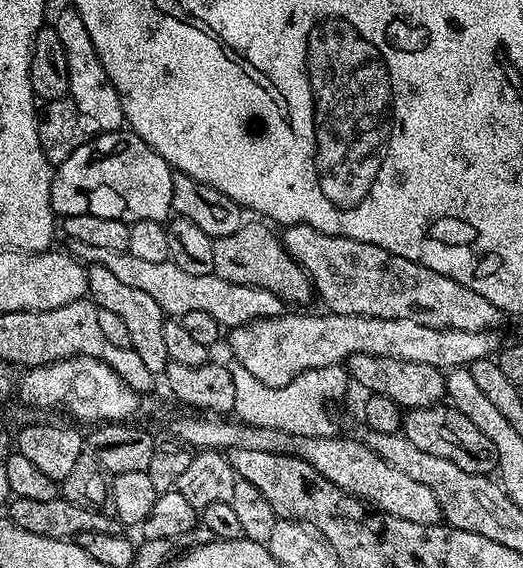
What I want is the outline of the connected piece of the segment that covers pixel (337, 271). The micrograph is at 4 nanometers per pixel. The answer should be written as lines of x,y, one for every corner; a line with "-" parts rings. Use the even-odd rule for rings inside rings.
302,223
286,227
279,238
287,253
307,273
316,298
325,302
324,310
334,315
362,315
384,319
410,319
428,327
463,329
479,333
500,328
503,312
487,297
427,269
407,257
399,257
379,245
319,233

